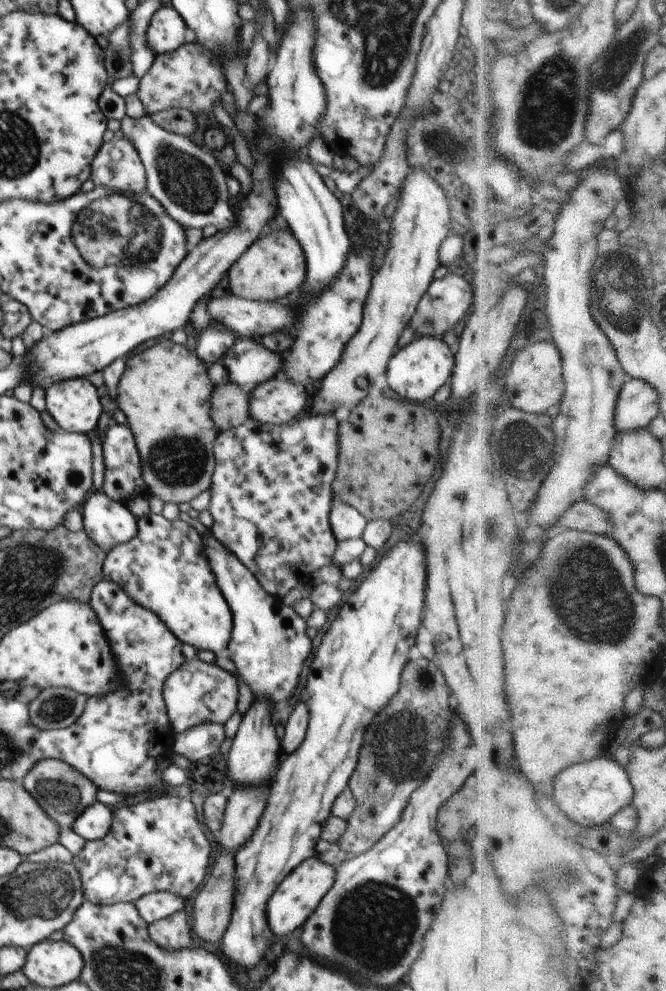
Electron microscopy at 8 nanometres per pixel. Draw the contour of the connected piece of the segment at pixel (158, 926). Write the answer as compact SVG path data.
M184 911L147 925L151 941L166 950L182 950L192 947L190 924Z

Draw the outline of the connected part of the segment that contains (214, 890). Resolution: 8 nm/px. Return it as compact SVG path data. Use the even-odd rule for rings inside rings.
M221 848L220 856L217 857L214 866L212 866L210 876L208 876L206 884L203 884L198 894L196 894L194 905L192 906L192 918L194 918L192 925L194 932L202 940L206 940L206 942L220 942L228 928L234 905L234 892L236 892L234 880L236 880L234 855Z

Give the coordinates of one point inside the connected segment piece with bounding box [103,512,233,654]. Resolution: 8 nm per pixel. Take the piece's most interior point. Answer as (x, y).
(164, 568)

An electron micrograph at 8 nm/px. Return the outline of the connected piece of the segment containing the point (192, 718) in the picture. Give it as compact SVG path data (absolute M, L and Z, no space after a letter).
M194 657L170 674L163 686L163 699L173 734L184 732L202 723L225 725L238 706L238 680L214 663Z

